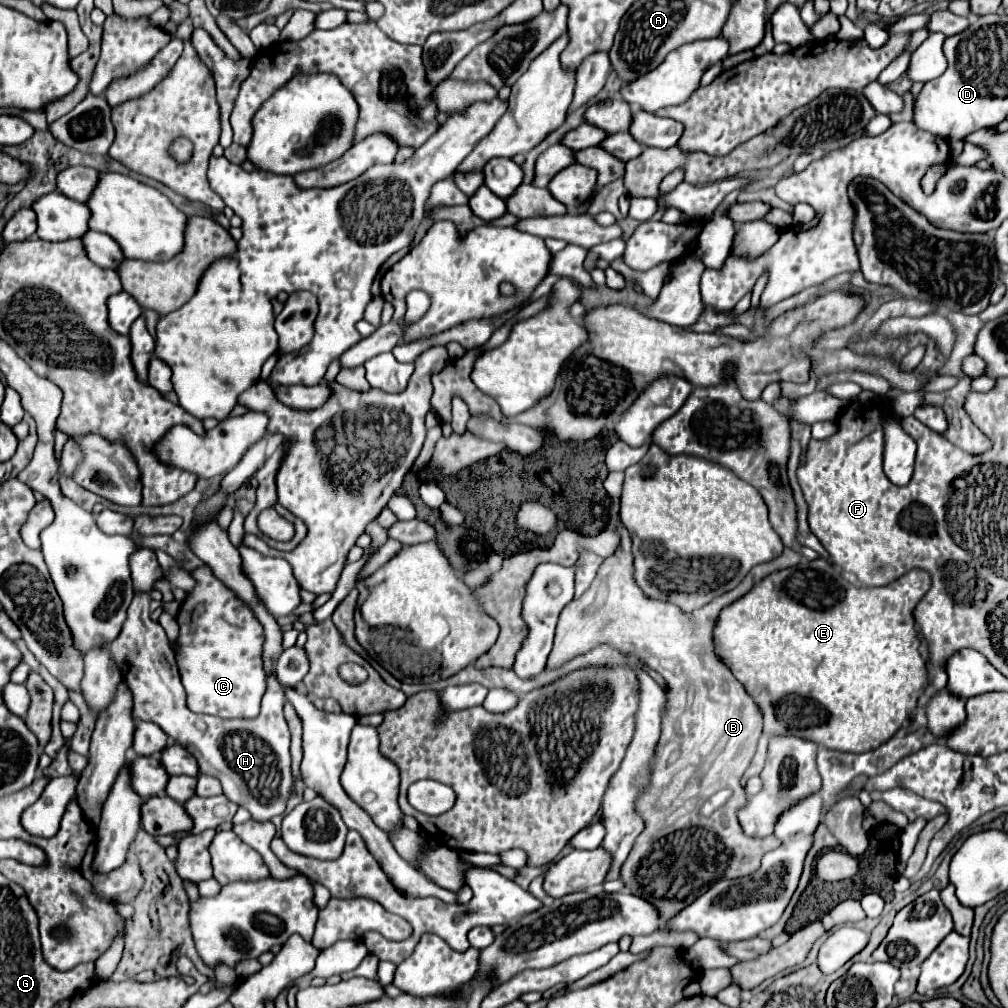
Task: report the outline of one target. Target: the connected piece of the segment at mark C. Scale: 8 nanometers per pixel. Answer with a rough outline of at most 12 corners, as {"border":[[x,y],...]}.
{"border":[[214,577],[176,615],[170,645],[188,709],[258,717],[264,627]]}

